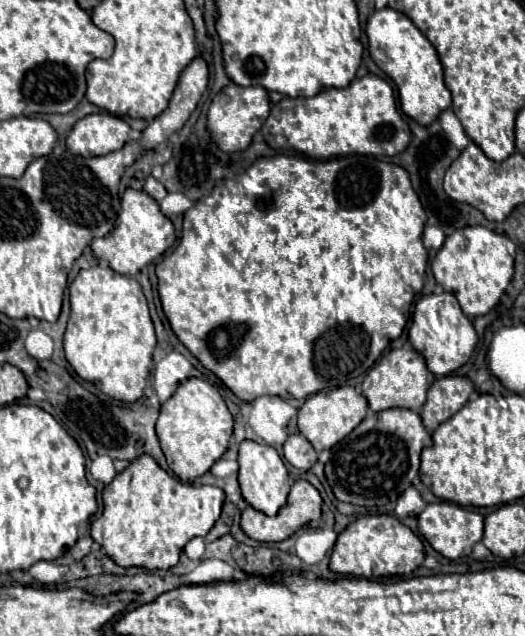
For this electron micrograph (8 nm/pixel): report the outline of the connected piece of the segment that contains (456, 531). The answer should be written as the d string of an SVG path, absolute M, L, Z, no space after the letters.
M436 501L436 503L428 503L426 509L420 513L418 529L424 535L424 539L432 545L434 551L444 555L446 559L458 559L458 557L468 557L472 551L472 545L482 541L484 517L480 513L468 511L456 503Z

